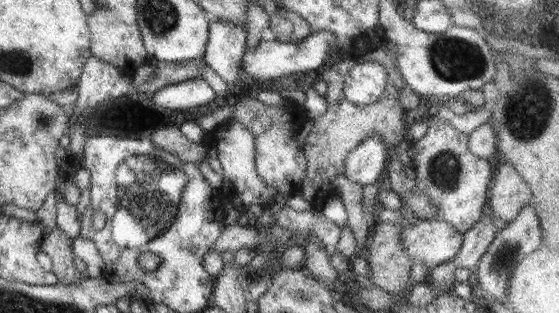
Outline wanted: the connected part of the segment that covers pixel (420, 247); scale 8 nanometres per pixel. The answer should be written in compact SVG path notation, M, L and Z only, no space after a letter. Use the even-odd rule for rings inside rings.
M437 219L418 220L400 233L403 249L414 258L414 263L422 263L431 270L455 259L465 236L450 223Z

